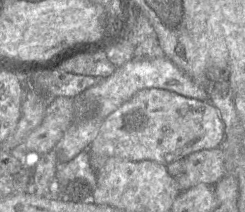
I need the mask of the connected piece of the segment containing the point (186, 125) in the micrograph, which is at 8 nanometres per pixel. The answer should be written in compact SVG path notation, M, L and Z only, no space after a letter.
M149 88L138 91L102 121L88 150L94 170L102 168L110 157L135 162L150 160L167 166L194 152L219 147L224 138L224 123L217 108L209 100Z

